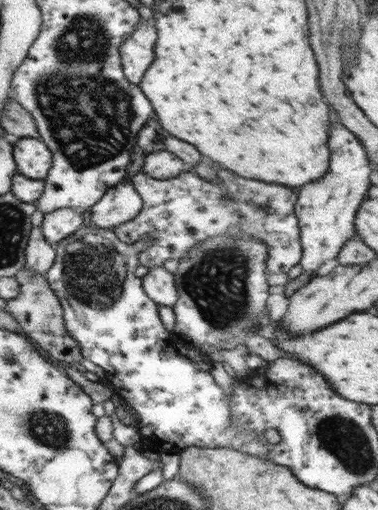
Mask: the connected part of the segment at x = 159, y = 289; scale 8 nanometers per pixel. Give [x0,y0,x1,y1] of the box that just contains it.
[141,267,177,307]

